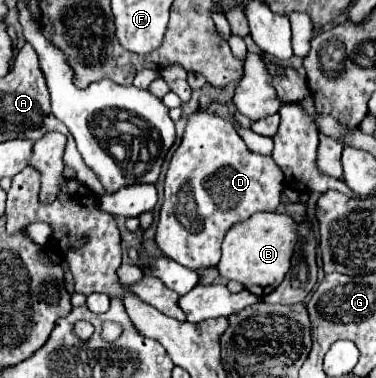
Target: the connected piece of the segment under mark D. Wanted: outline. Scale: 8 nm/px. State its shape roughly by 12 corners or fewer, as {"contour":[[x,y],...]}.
{"contour":[[188,120],[164,180],[158,248],[220,262],[228,228],[280,204],[284,178],[232,124]]}

